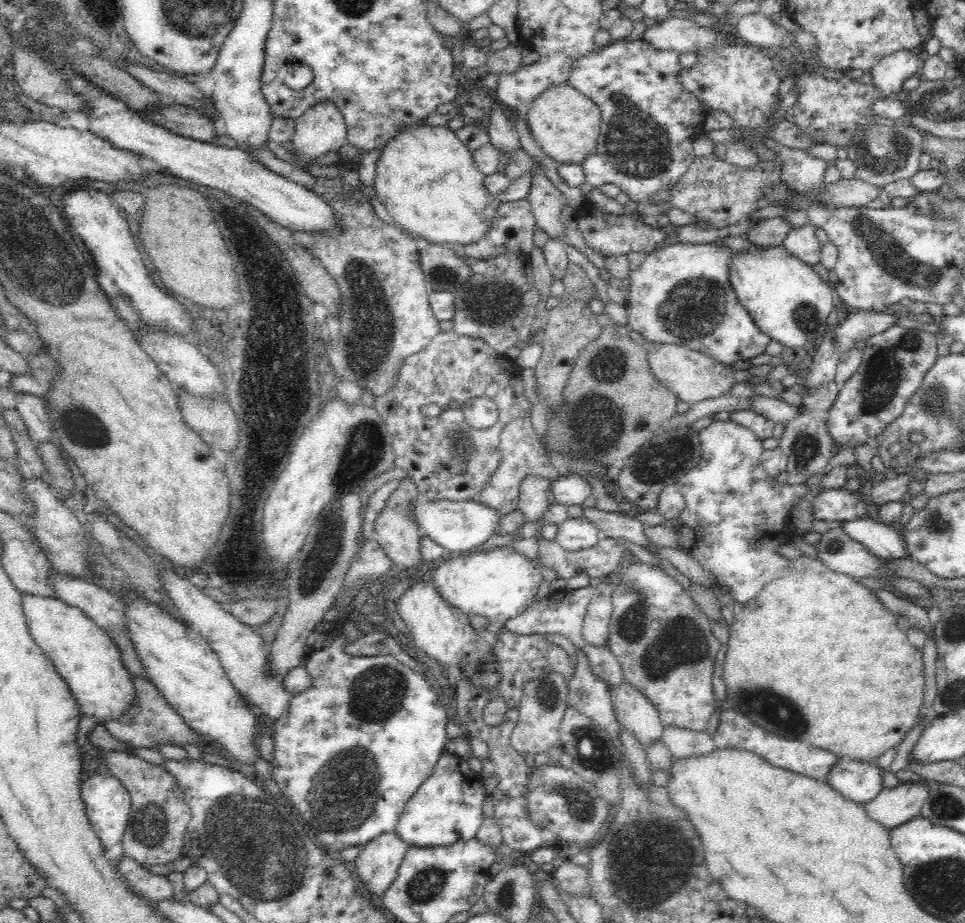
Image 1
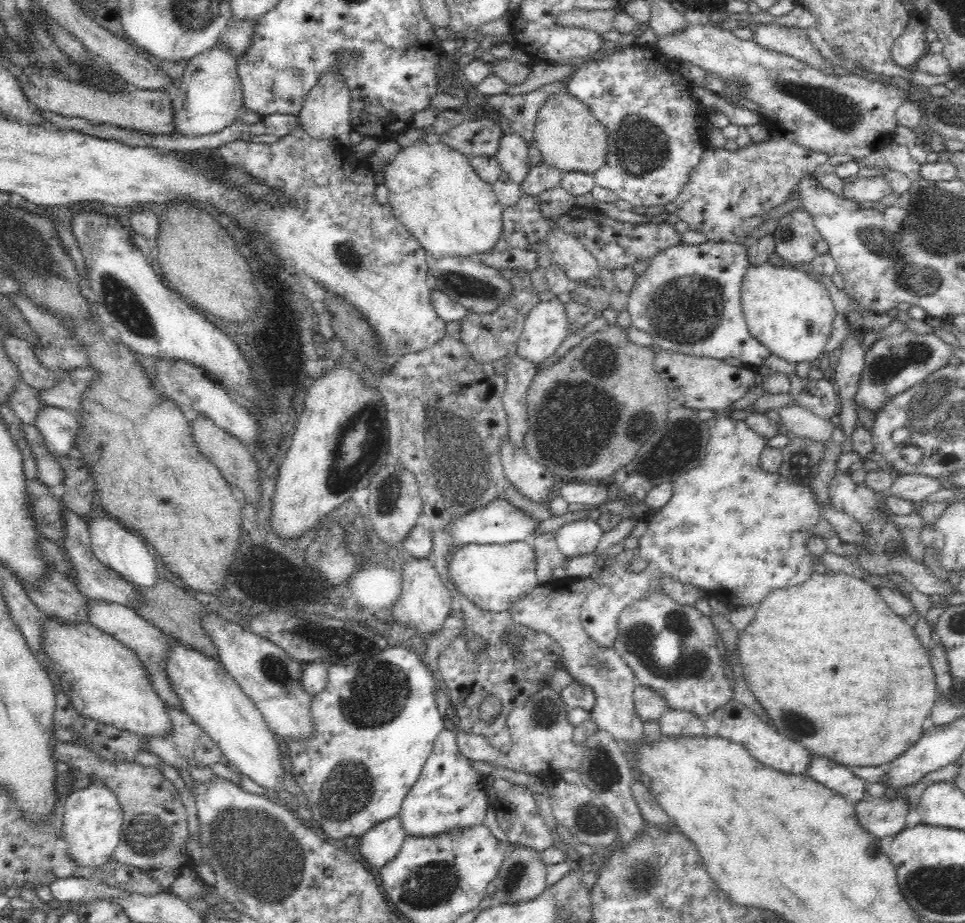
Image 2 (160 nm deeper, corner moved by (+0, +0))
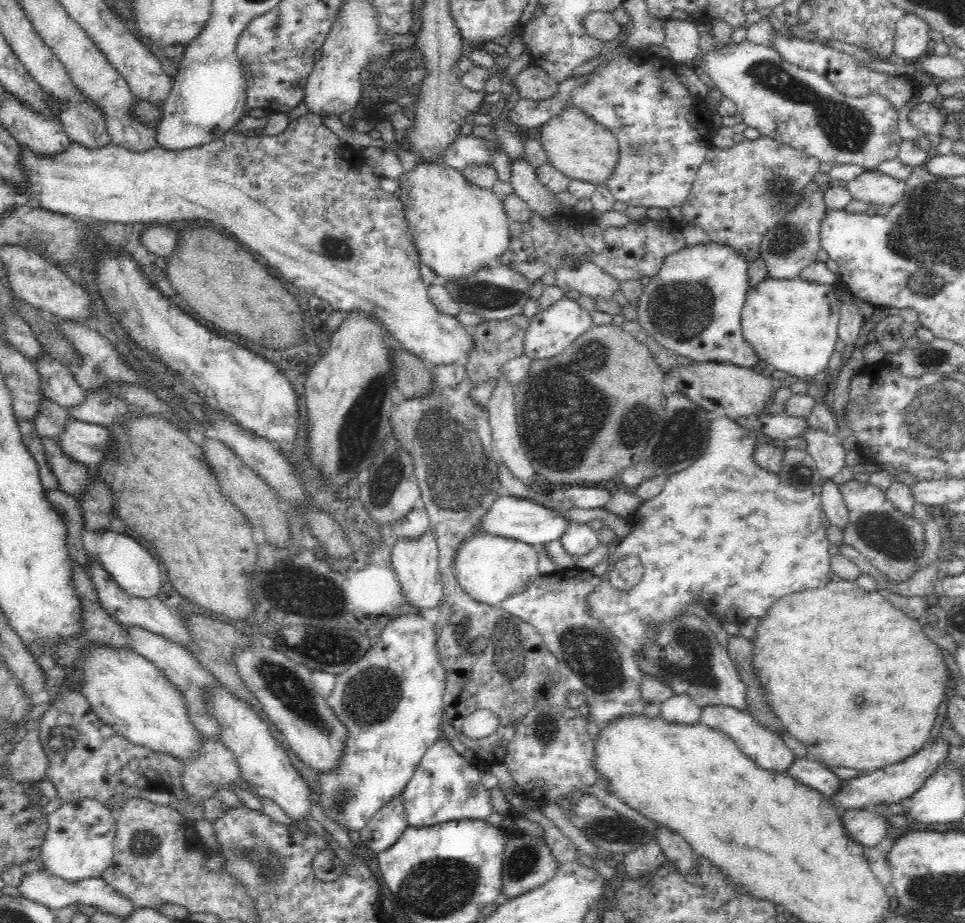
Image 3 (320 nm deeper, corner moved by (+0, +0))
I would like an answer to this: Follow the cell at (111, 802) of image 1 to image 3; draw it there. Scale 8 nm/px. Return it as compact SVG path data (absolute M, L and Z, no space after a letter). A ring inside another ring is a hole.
M94 799L68 801L47 816L46 839L40 846L43 870L68 882L98 878L112 864L116 819L108 807Z

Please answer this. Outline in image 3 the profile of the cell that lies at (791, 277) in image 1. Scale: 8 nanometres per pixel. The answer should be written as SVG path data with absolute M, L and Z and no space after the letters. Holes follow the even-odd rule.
M766 277L762 282L759 282L754 288L747 292L746 300L743 304L741 312L741 329L744 335L744 341L754 349L754 353L758 359L764 360L769 368L776 371L785 372L788 376L796 376L799 380L807 380L810 382L813 376L818 373L828 373L829 361L835 352L836 340L839 338L839 294L840 292L833 285L818 284L812 281L806 281L798 278L794 279L772 279Z

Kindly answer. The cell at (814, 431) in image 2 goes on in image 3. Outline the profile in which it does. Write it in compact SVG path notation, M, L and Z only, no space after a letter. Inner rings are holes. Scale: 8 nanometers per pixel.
M808 426L803 437L807 442L807 451L814 459L823 479L830 481L842 468L848 466L845 461L847 449L836 435L816 431Z

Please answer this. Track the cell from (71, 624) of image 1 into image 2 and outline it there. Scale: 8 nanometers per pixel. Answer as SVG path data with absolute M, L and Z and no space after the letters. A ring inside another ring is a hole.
M48 617L44 624L43 647L66 695L82 716L139 737L161 737L171 733L169 706L156 693L149 672L131 648L92 624L65 626Z

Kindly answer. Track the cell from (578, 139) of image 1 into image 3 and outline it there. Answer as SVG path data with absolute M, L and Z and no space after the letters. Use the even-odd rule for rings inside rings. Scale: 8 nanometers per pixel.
M577 107L563 109L558 116L546 122L540 128L538 139L546 151L548 163L570 180L582 180L596 186L605 185L620 160L620 144L616 136Z

